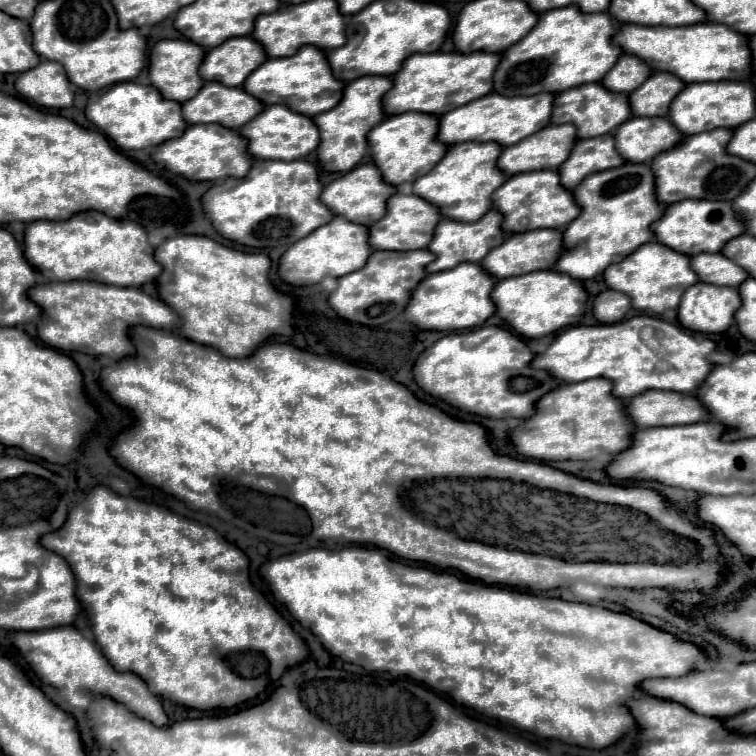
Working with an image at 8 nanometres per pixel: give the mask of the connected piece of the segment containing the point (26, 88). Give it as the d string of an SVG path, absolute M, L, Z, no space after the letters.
M41 61L35 69L21 73L15 87L27 101L39 107L63 109L71 107L75 101L71 81L65 77L65 69L61 69L57 61Z

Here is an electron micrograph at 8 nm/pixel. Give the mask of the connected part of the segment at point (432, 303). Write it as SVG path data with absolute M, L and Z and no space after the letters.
M461 263L453 269L427 275L419 287L413 291L413 299L405 309L405 315L421 329L435 331L463 331L483 325L497 309L489 305L489 289L493 289L495 279L489 281L477 263Z

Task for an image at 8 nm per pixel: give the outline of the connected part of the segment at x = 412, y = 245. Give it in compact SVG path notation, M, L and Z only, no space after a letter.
M395 193L387 203L387 217L371 225L371 247L373 249L391 249L391 251L413 251L423 249L433 241L433 233L441 221L441 213L437 213L437 205L429 205L429 201L421 201L421 197L413 197L413 193Z

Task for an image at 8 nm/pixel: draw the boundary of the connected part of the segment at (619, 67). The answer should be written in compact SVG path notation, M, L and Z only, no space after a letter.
M623 55L617 61L617 65L605 75L605 79L601 83L611 91L631 93L633 89L641 87L653 73L655 73L655 69L649 69L649 65L641 65L641 61L637 61L637 57Z

